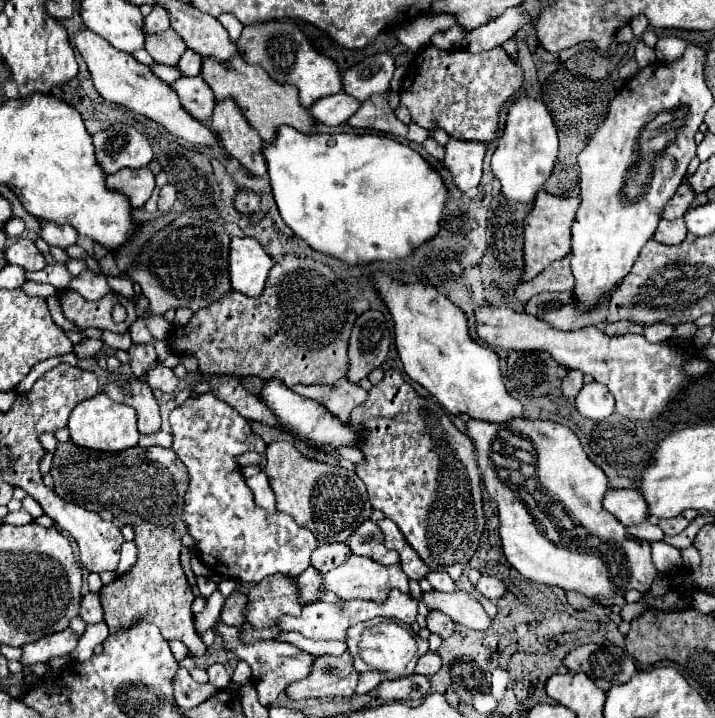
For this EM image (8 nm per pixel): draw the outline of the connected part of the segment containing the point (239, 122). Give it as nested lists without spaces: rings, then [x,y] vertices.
[[[224,99],[216,103],[212,115],[212,129],[220,137],[226,153],[242,163],[252,177],[266,175],[266,161],[262,155],[264,141],[258,131],[252,129],[232,99]]]

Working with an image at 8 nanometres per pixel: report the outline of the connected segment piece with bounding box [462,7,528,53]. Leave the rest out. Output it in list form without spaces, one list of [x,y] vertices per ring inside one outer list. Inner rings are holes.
[[[522,7],[506,9],[500,17],[492,19],[490,23],[466,33],[462,39],[462,47],[468,49],[470,53],[480,53],[492,47],[500,47],[504,41],[516,35],[526,25],[526,21],[528,17],[522,11]]]

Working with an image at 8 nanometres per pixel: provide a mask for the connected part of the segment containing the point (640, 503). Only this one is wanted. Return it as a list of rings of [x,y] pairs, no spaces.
[[[608,489],[602,499],[602,507],[624,527],[638,525],[648,517],[648,505],[638,489]]]

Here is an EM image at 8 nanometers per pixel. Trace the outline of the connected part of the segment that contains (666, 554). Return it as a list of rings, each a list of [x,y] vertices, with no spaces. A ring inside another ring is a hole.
[[[654,541],[652,543],[652,559],[654,565],[660,573],[670,573],[676,567],[682,567],[682,557],[680,551],[664,541]]]

